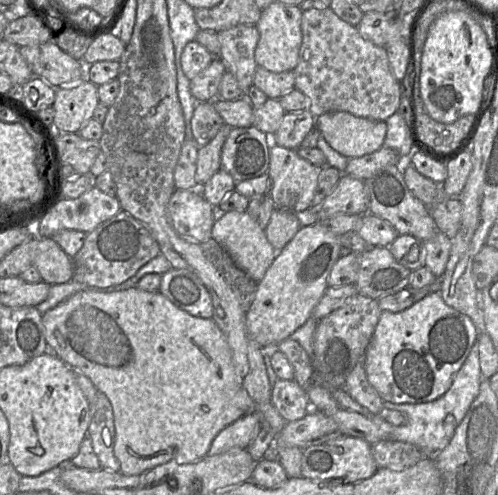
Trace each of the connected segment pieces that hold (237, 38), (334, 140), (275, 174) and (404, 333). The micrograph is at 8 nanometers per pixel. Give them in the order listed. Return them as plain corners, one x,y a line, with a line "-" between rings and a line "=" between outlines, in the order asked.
237,25
217,33
220,42
218,58
226,71
236,78
239,87
246,95
253,85
257,63
254,58
259,41
259,31
255,25
=
344,111
316,117
316,128
335,151
347,158
362,157
379,150
387,132
386,121
=
272,144
269,151
269,168
267,174
271,181
270,196
273,199
275,208
300,212
312,207
312,200
318,177
323,167
311,164
301,158
296,149
285,148
=
433,292
401,312
382,311
364,356
370,384
384,401
392,403
425,403
443,396
467,359
478,339
478,329
465,314
448,306
440,292

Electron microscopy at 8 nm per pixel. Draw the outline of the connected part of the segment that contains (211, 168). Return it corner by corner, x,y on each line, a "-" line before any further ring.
224,124
216,136
205,146
198,149
195,179
197,186
204,185
221,169
221,152
223,144
232,127

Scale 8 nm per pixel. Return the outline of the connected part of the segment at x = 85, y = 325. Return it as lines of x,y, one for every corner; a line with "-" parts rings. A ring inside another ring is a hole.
136,286
120,291
86,288
44,313
42,315
42,323
48,351
55,354
73,370
78,370
88,377
97,390
103,392
109,399
113,409
115,427
114,455
120,463
120,472
125,475
138,475
173,460
178,463
192,463
204,458
208,455
211,443
216,435
226,426
248,413
258,413
262,419
262,425
269,426
276,436
278,436
287,423
272,401
256,404
250,397
243,386
242,378
235,370
232,351
226,336
217,323
212,318
191,315
172,303
159,291
149,292
141,290

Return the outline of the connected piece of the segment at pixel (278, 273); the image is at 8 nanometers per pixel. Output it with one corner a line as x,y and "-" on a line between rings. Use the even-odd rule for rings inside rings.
314,223
299,229
293,239
279,252
267,269
265,276
257,283
255,299
246,315
246,328
250,338
264,349
272,349
289,338
310,317
324,292
328,288
328,276
340,257
342,247
340,236
323,223

